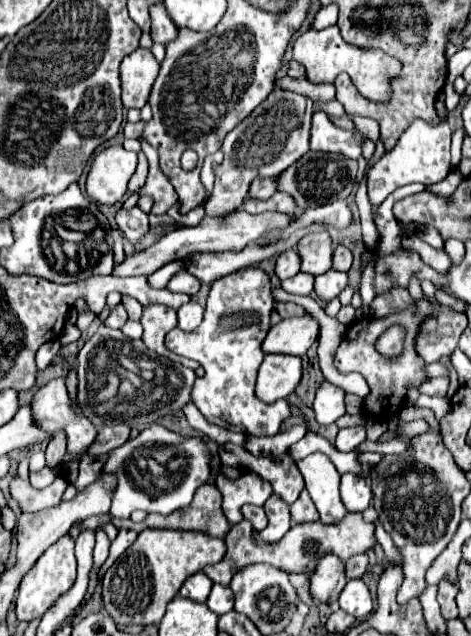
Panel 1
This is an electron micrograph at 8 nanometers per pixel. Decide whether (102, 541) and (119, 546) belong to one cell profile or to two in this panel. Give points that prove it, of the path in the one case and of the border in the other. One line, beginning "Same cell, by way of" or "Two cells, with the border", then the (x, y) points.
Two cells, with the border (97, 586), (97, 572), (98, 569), (106, 562), (106, 559), (108, 559), (109, 557), (111, 542)

